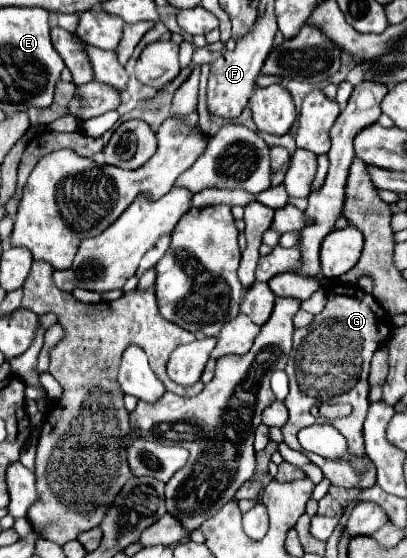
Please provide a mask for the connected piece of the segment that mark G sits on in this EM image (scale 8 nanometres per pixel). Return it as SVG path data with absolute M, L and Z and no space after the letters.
M335 284L327 290L327 306L321 314L315 316L309 328L295 330L293 336L293 350L289 354L287 362L287 376L289 376L289 396L285 398L285 406L289 410L289 420L281 428L283 442L303 452L313 464L317 464L323 474L331 480L335 486L353 488L357 486L357 472L349 468L347 462L341 460L327 460L315 452L307 452L297 442L297 432L305 426L311 426L315 422L327 422L325 418L315 418L311 414L311 408L317 404L351 404L353 412L347 416L347 422L329 422L335 430L339 430L347 440L347 450L353 456L365 458L365 442L363 442L363 422L369 408L369 364L373 352L383 346L389 340L391 334L391 322L385 310L379 306L379 302L361 290L359 286L349 284Z

